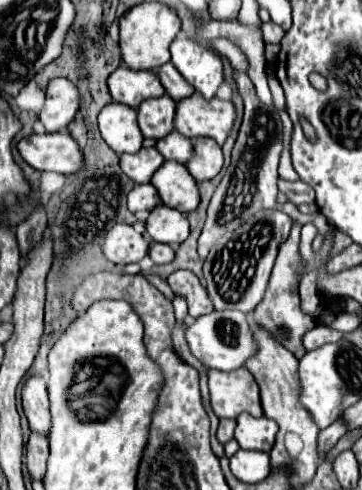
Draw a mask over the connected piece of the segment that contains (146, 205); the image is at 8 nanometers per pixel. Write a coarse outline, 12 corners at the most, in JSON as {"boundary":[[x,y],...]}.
{"boundary":[[136,185],[128,193],[132,213],[152,211],[160,203],[154,185]]}

